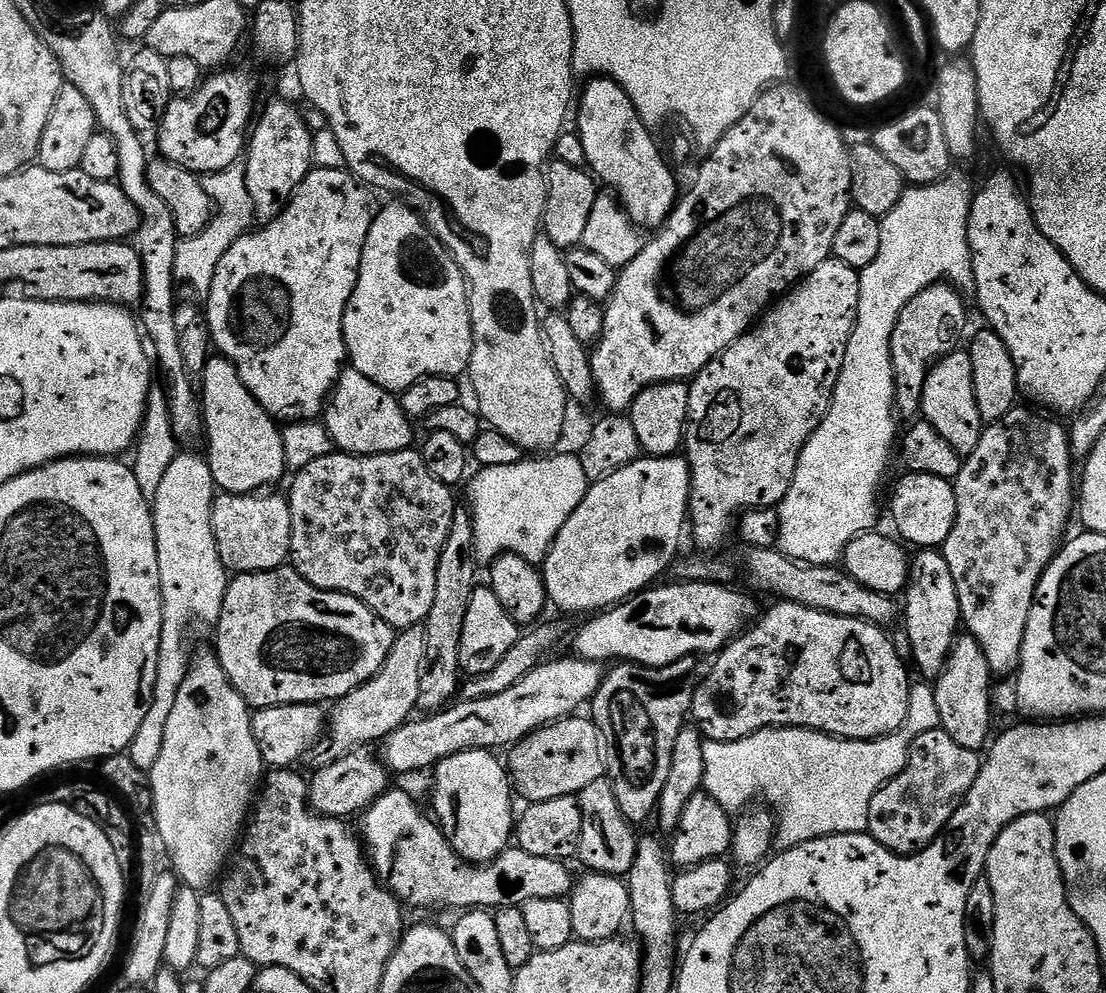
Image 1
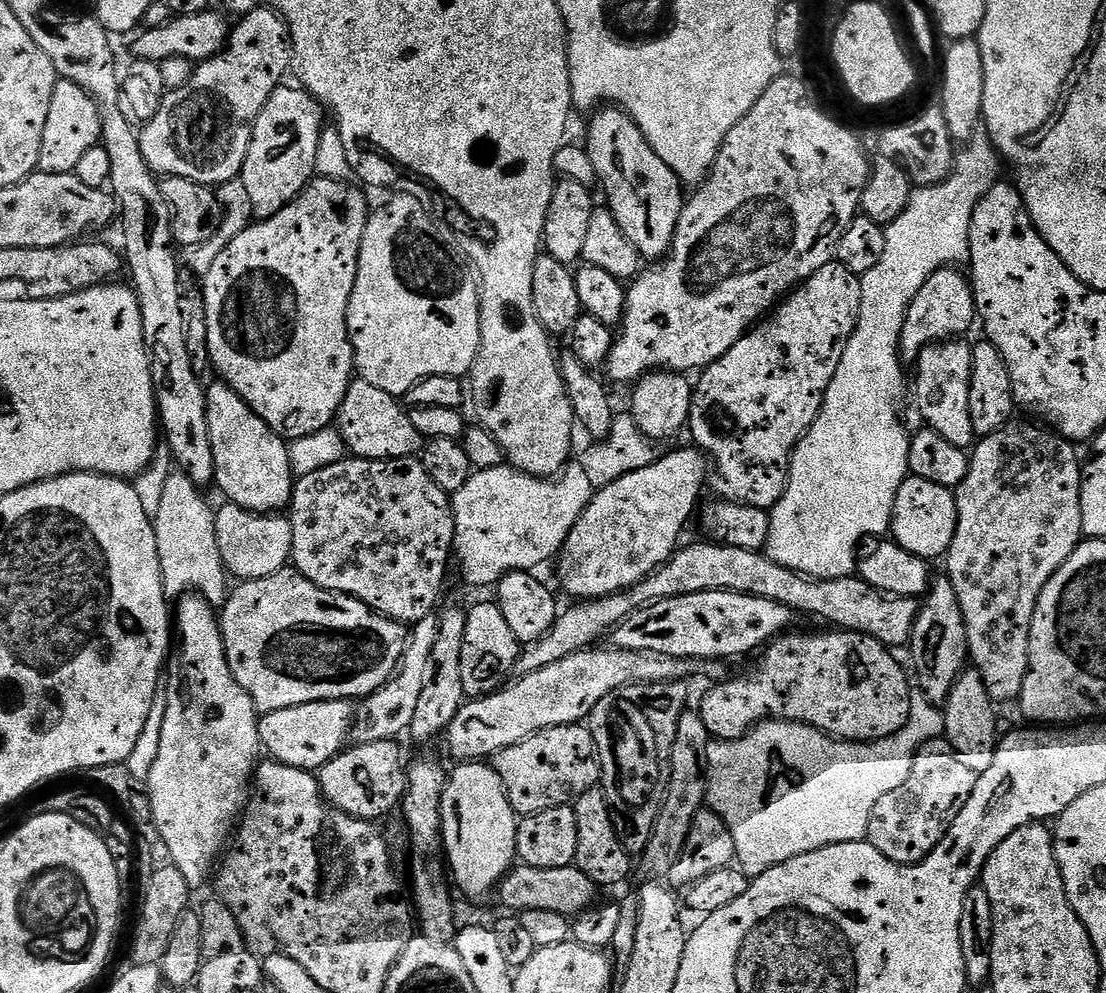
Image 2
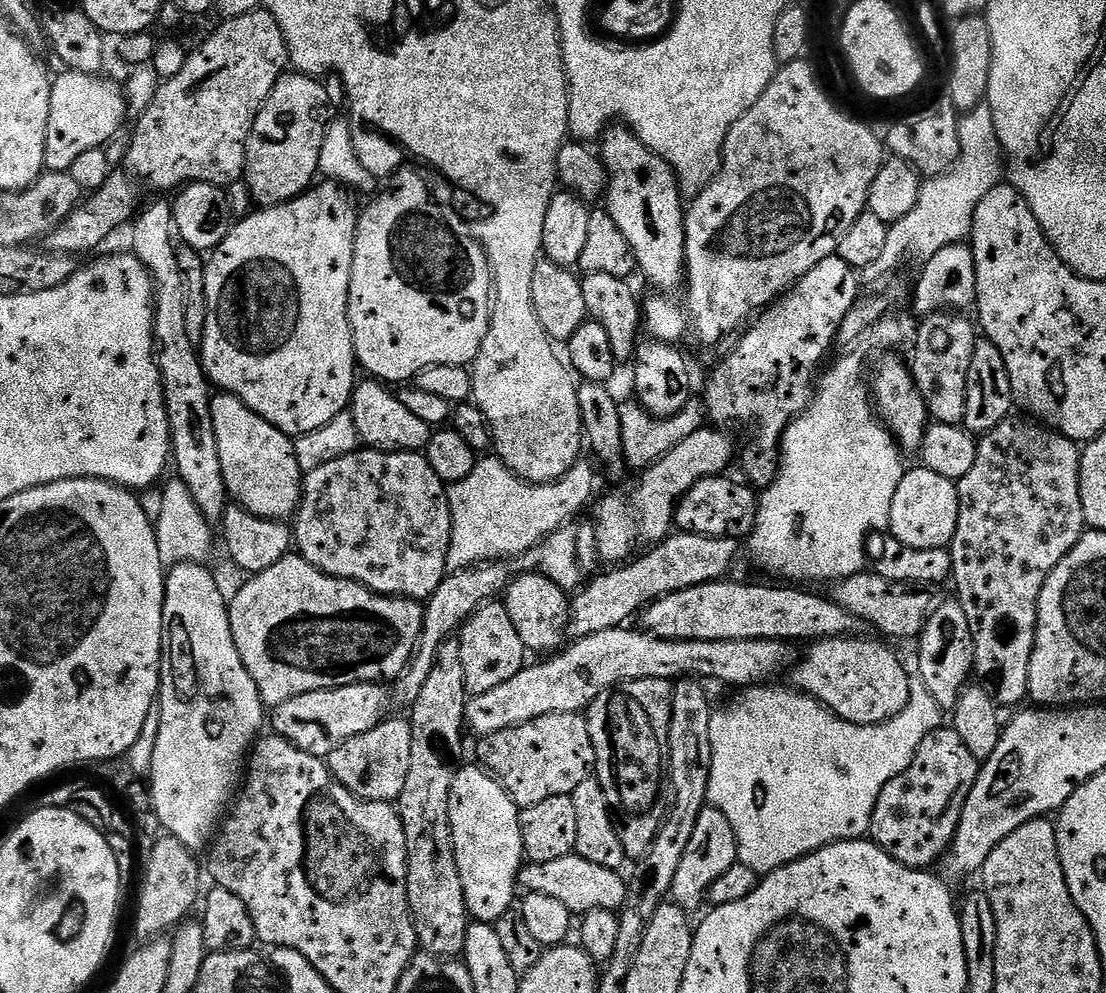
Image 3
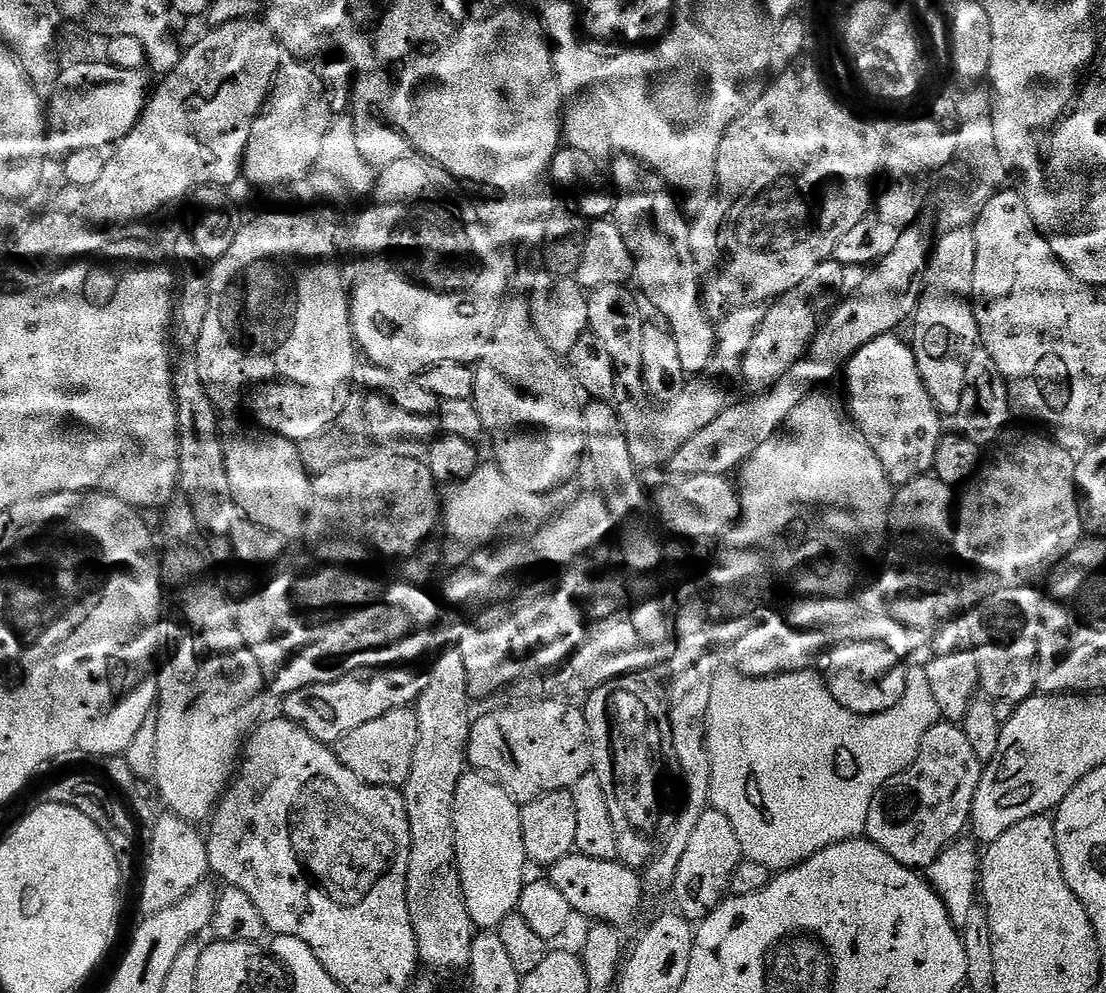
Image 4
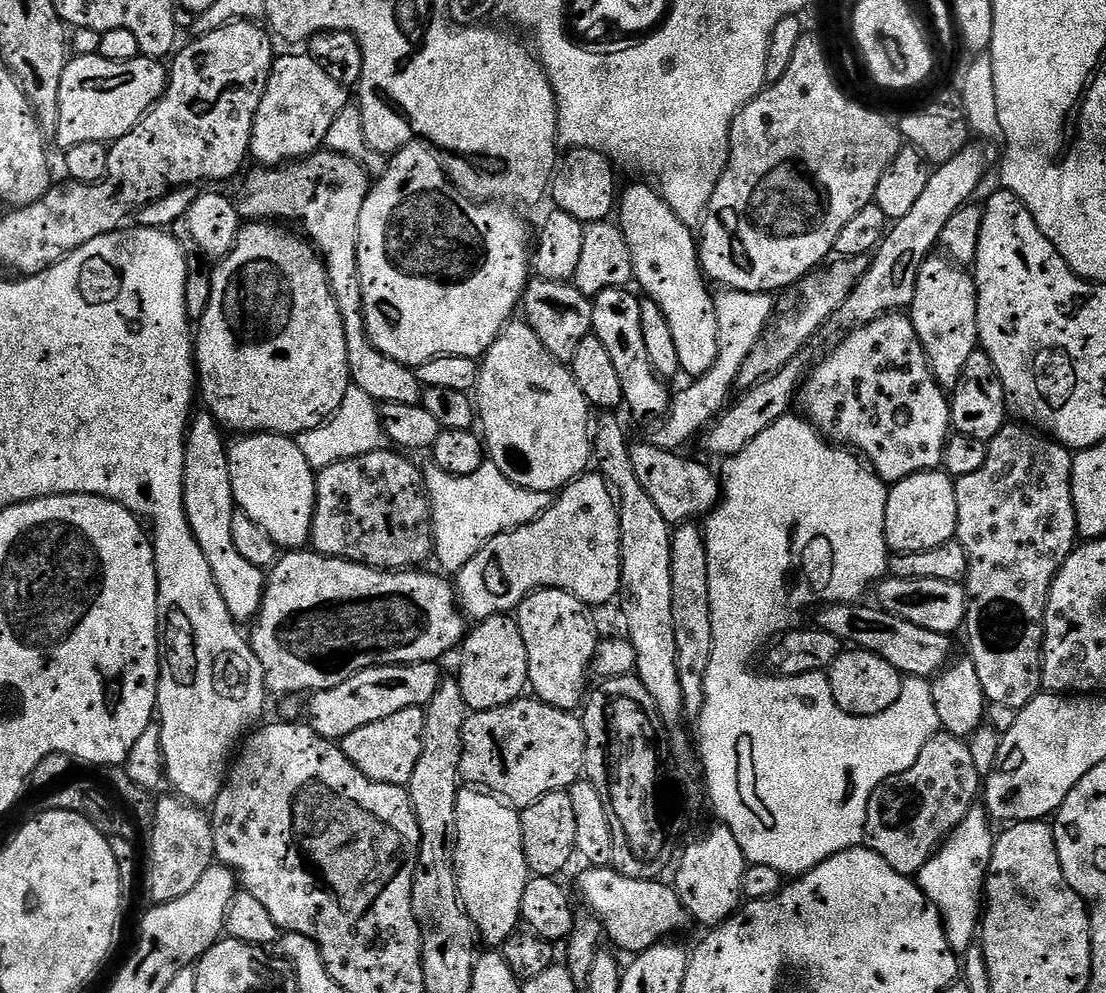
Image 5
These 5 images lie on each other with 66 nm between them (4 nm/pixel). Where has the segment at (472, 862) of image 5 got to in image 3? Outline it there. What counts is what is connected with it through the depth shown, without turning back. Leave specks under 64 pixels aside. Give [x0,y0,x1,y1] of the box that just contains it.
[450,767,525,924]

